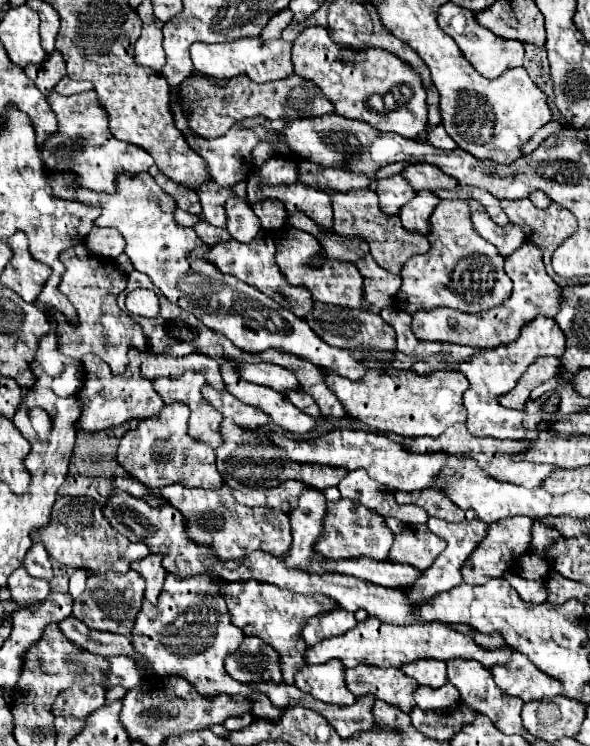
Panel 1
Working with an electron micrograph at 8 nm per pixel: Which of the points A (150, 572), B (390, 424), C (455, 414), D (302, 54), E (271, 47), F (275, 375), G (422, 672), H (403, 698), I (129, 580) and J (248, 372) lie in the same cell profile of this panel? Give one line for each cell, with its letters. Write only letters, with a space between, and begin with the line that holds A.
A
B C
D
E
F J
G
H
I

